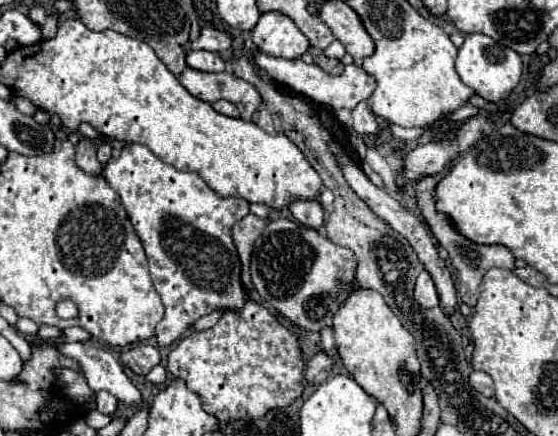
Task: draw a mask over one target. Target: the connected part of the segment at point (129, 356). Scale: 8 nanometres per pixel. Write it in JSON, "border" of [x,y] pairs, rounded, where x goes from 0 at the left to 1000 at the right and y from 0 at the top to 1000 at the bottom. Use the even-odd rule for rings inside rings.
{"border":[[[249,789],[228,807],[217,812],[217,830],[235,844],[242,858],[267,858],[267,849],[274,839],[281,839],[289,830],[289,812],[278,794],[271,789]]]}

